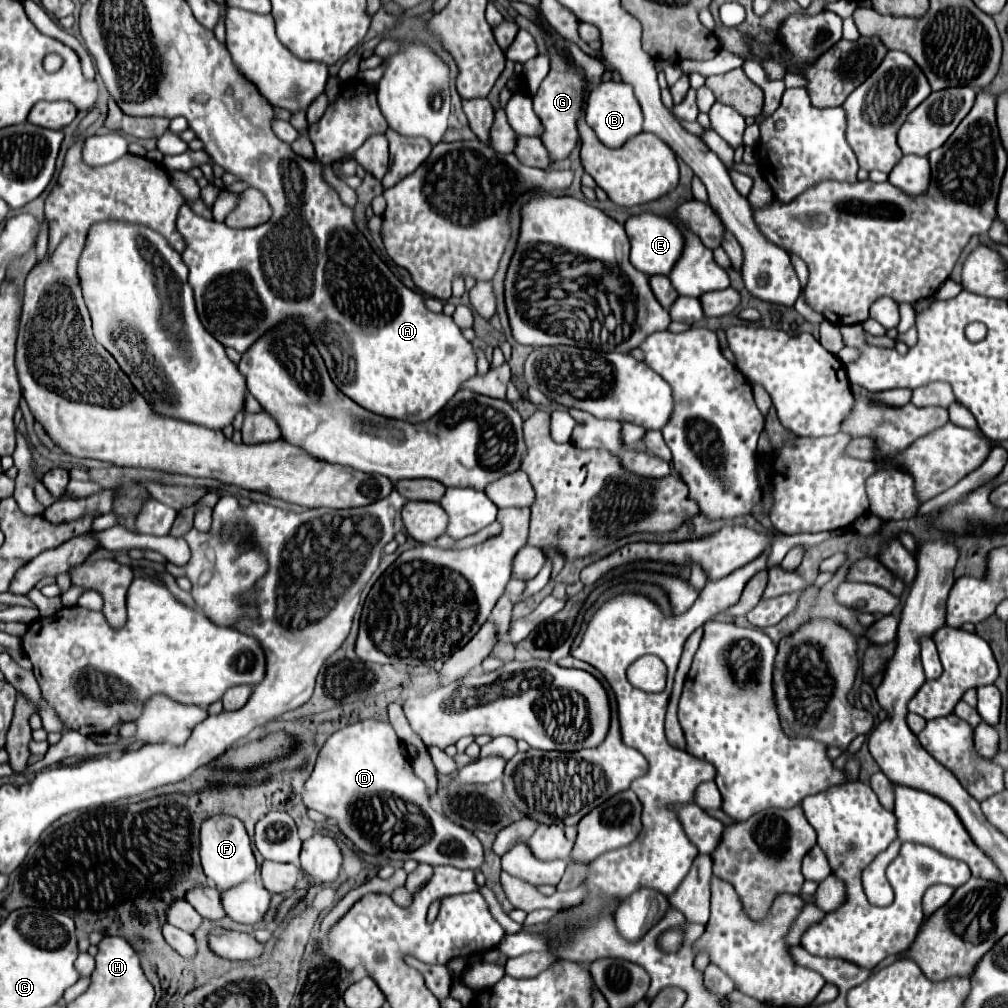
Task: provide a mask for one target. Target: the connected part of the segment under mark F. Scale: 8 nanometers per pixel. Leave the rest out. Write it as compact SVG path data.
M213 815L201 825L201 865L205 875L215 883L219 891L231 889L241 881L253 879L257 871L257 863L251 851L251 841L245 831L245 825L231 815Z

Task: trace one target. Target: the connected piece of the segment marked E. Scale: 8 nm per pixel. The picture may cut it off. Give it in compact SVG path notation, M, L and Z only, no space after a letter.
M641 213L633 215L625 221L625 231L631 241L631 263L643 271L645 275L669 275L677 259L683 251L683 235L681 231L665 217L653 215L653 213Z

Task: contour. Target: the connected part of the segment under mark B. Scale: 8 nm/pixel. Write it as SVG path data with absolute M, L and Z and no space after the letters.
M609 81L609 83L601 83L599 87L595 87L587 99L585 121L597 133L599 141L605 143L607 147L619 147L629 137L643 131L643 113L641 113L637 97L633 95L633 87L627 83Z

